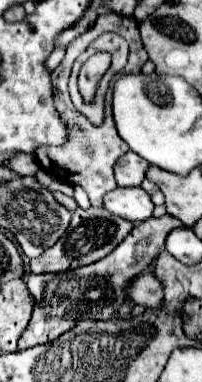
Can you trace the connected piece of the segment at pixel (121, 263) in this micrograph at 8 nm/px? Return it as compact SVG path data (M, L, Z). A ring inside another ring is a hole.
M168 214L162 218L148 218L136 224L114 252L110 252L106 258L90 266L76 268L70 272L58 272L58 274L38 274L38 276L30 274L26 286L34 298L34 310L32 310L32 320L18 342L18 350L28 350L38 344L48 344L58 336L62 336L64 332L68 332L70 328L74 328L80 320L114 318L128 300L126 288L130 286L130 280L134 280L134 276L140 276L156 260L156 256L164 250L166 234L180 226L182 222L178 222Z

